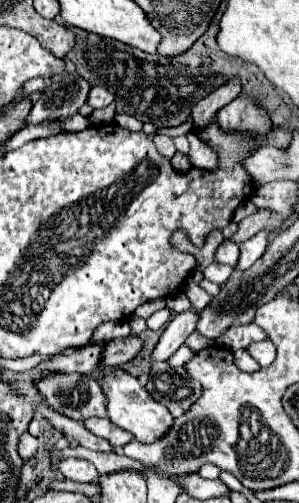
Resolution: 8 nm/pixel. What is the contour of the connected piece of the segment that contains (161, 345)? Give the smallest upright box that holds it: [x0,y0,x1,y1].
[151,310,199,362]

